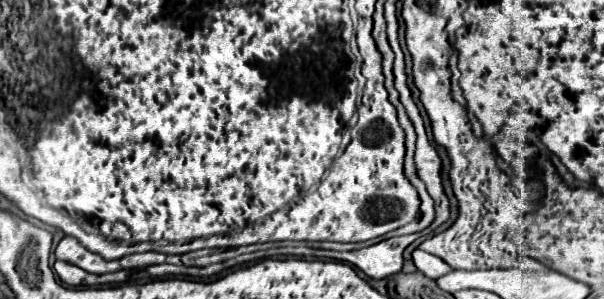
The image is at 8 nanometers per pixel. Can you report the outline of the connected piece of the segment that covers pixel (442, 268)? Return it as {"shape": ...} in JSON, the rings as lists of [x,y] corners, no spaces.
{"shape":[[[416,249],[416,251],[412,253],[412,261],[414,261],[414,265],[418,267],[418,271],[422,271],[422,273],[424,273],[426,277],[430,277],[430,279],[444,277],[446,273],[452,271],[452,267],[450,267],[446,261],[442,261],[440,257],[436,257],[436,255],[432,255],[432,253],[426,253],[426,251],[422,251],[422,249]]]}

